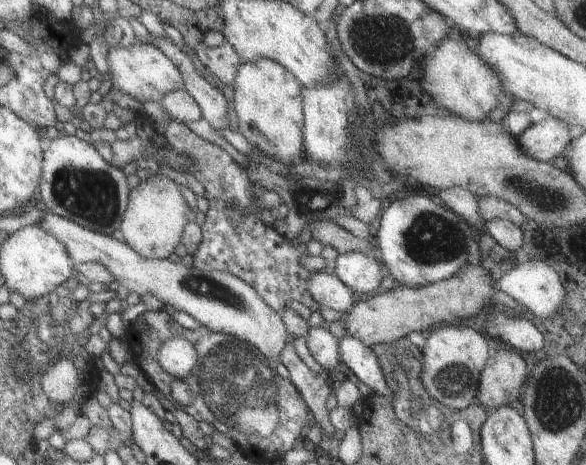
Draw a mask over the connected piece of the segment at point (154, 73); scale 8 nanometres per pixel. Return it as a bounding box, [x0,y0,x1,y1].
[107,41,183,101]

